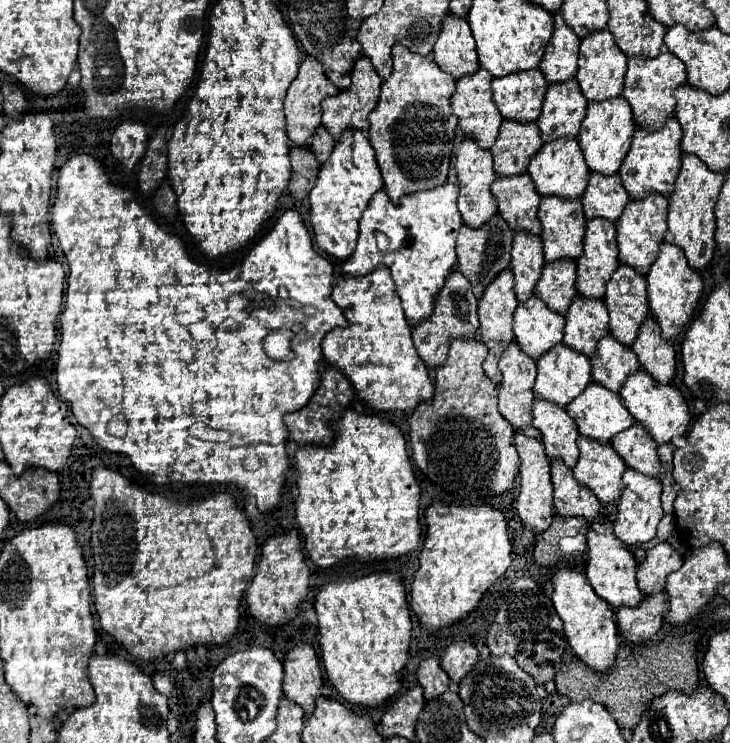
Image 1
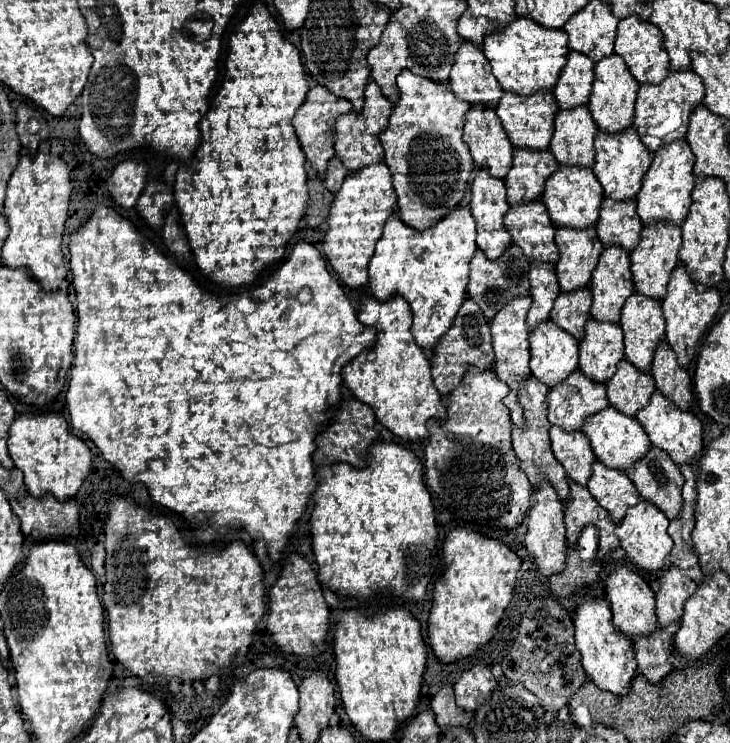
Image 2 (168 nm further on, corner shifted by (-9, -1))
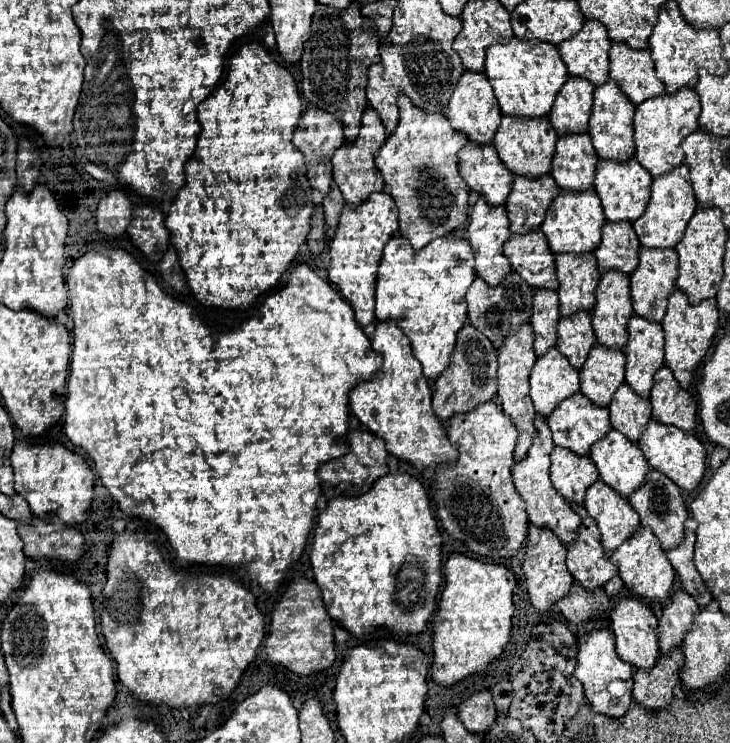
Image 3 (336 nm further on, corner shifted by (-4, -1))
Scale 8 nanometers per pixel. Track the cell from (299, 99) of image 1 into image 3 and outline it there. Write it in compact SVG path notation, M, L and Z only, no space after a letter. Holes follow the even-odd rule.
M310 106L302 118L300 118L300 124L298 128L294 130L294 138L292 138L294 146L304 154L304 160L306 160L306 176L310 180L310 186L312 188L318 188L324 196L326 196L326 190L330 188L330 182L332 182L332 164L330 164L330 158L334 154L336 148L340 148L344 144L344 130L342 130L342 124L336 120L336 116L332 116L330 112L318 108L318 106Z

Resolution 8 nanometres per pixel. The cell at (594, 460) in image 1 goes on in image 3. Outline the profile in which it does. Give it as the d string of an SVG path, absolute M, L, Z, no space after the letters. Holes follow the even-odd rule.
M596 480L586 490L584 506L588 514L596 520L608 554L618 548L624 540L628 540L640 524L640 518L630 506L628 498L620 498L620 492L610 488L602 480Z

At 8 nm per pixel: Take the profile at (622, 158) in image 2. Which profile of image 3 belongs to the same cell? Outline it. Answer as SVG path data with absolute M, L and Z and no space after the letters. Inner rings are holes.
M632 156L628 160L598 160L596 176L594 176L594 190L602 200L604 216L610 222L628 220L634 222L642 216L642 210L646 208L646 198L650 198L650 178L652 174L640 166L640 162Z

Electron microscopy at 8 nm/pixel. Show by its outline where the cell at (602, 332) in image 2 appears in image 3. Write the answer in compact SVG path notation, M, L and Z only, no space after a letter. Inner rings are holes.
M594 344L582 370L580 392L598 406L608 406L616 388L624 382L624 352Z

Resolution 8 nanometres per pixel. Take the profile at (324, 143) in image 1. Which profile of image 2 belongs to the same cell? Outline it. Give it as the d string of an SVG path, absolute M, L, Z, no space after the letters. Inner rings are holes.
M331 158L331 162L329 162L329 168L327 168L327 172L325 172L325 186L327 186L327 190L329 192L339 192L339 186L343 184L343 178L347 176L347 170L345 170L345 166L341 164L341 160L339 158Z

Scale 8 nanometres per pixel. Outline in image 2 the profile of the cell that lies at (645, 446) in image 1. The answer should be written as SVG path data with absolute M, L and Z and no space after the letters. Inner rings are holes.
M651 448L649 454L631 468L629 478L641 498L649 500L669 520L679 518L683 508L683 474L667 452Z

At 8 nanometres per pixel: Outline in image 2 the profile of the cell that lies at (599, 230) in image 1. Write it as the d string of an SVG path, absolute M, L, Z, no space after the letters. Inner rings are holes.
M605 246L591 278L591 316L599 322L619 322L623 302L633 290L629 254L619 246Z

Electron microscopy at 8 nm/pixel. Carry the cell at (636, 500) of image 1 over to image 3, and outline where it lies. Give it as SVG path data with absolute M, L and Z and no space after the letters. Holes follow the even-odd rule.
M640 524L638 530L632 534L632 538L612 552L612 560L618 566L620 578L624 580L626 586L630 586L634 594L650 600L660 600L660 602L670 596L674 584L674 568L666 558L660 540L654 536L654 532L648 526Z

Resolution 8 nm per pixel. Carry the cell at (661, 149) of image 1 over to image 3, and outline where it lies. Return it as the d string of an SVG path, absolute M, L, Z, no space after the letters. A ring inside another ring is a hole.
M680 164L666 174L654 176L646 210L636 222L633 222L640 244L648 248L674 248L682 240L684 228L696 210L696 204L698 202L694 198L694 190L690 184L690 170L686 164Z

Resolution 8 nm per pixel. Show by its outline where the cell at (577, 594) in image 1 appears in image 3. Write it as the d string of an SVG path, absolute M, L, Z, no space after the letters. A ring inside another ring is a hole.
M596 628L584 634L584 640L578 644L576 656L576 676L584 686L586 700L596 712L606 716L620 718L626 714L628 706L632 704L632 666L618 658L614 648L614 634L604 628Z

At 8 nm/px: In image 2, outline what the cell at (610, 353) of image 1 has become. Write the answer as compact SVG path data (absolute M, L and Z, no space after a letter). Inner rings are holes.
M627 360L619 364L619 370L607 382L609 404L627 416L635 416L635 412L639 412L647 404L647 400L651 400L653 392L655 382L651 374L637 370Z

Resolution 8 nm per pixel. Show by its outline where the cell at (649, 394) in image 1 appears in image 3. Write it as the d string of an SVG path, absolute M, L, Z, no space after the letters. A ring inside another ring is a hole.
M650 418L638 440L638 446L644 450L648 464L662 474L668 474L684 492L692 492L700 484L706 470L706 450L692 432L684 432L676 426L660 424L656 418Z

